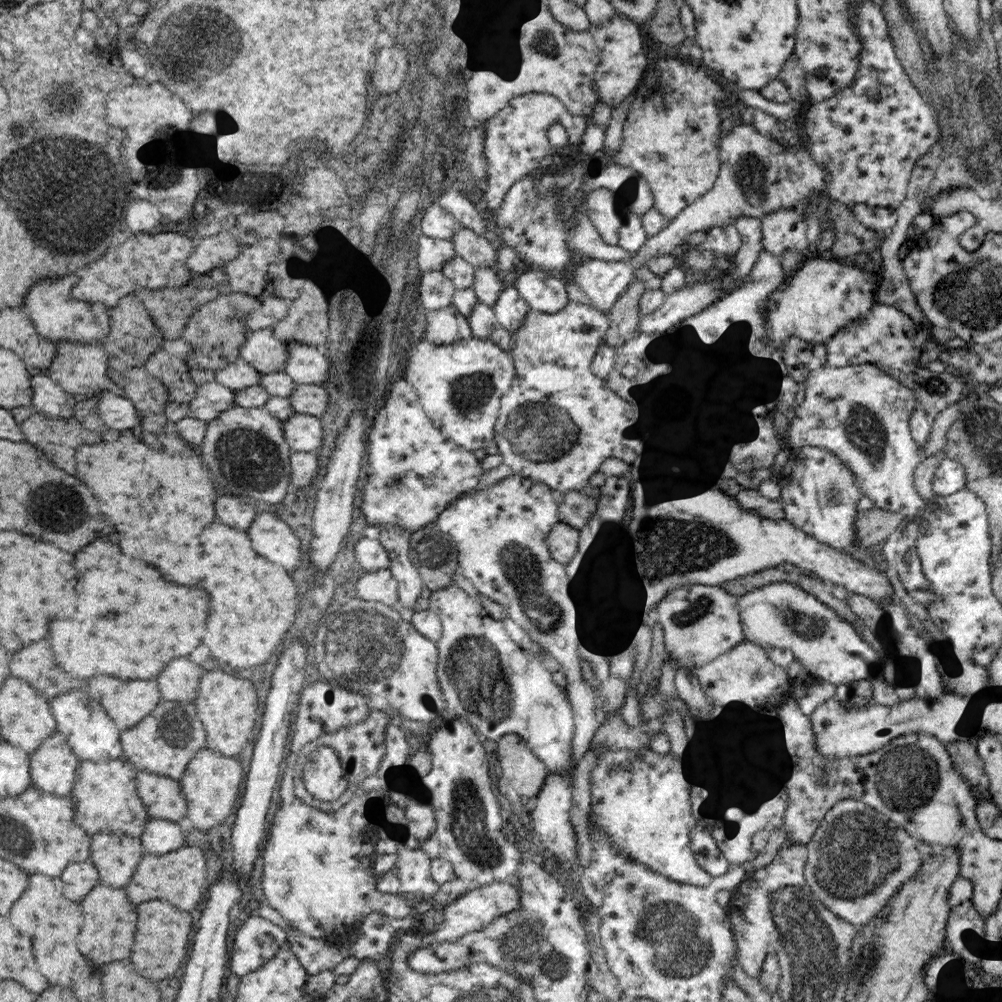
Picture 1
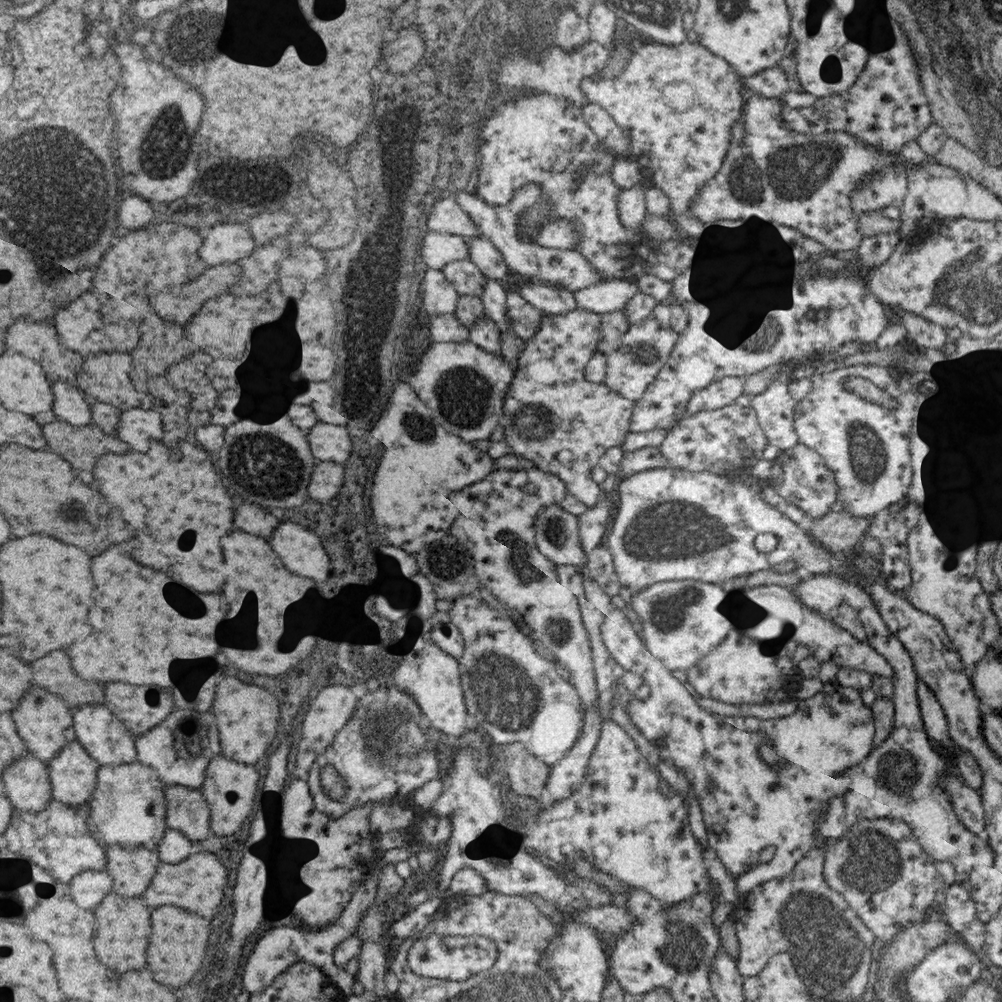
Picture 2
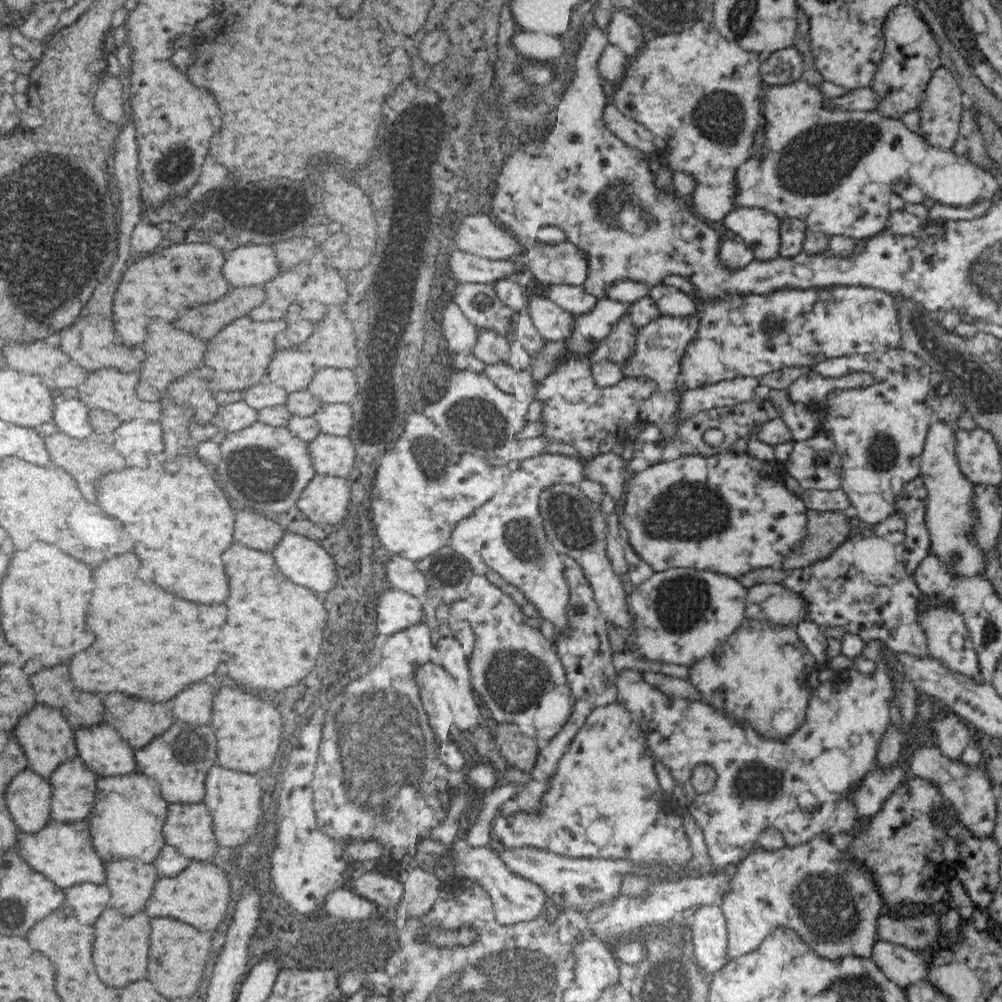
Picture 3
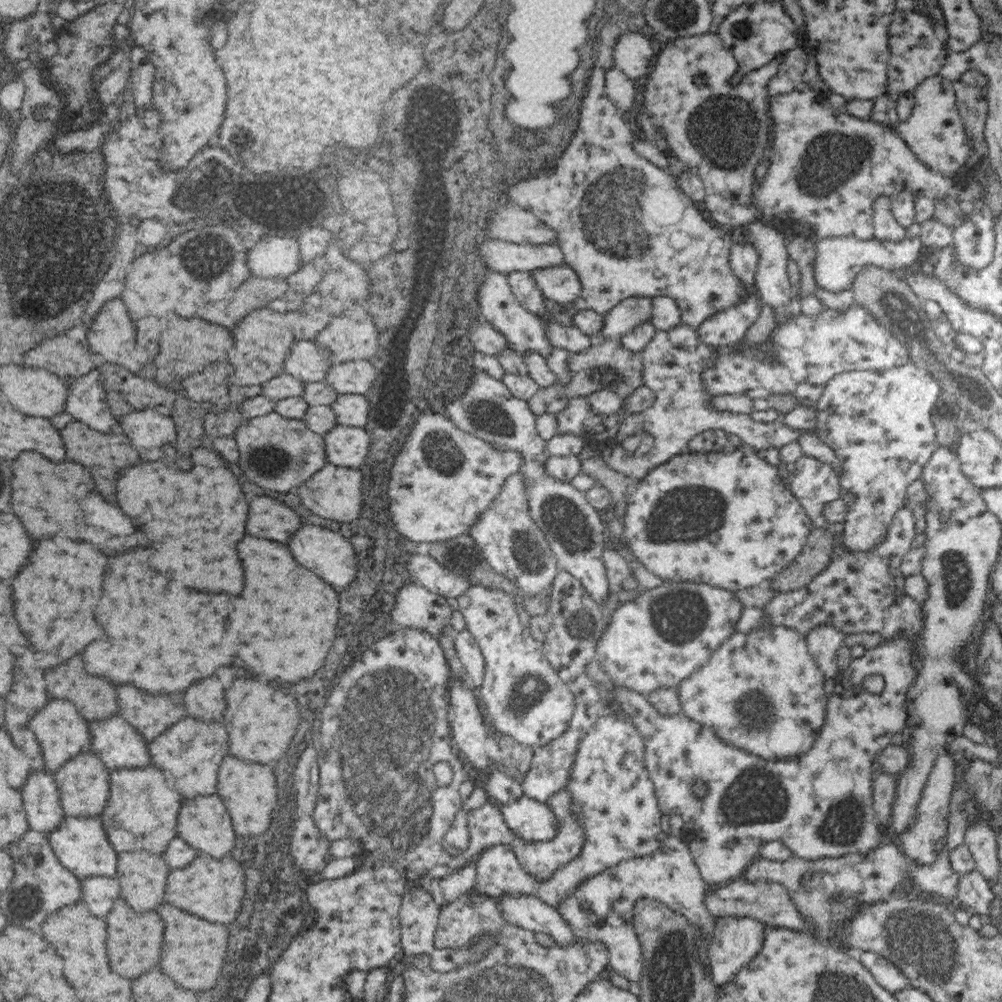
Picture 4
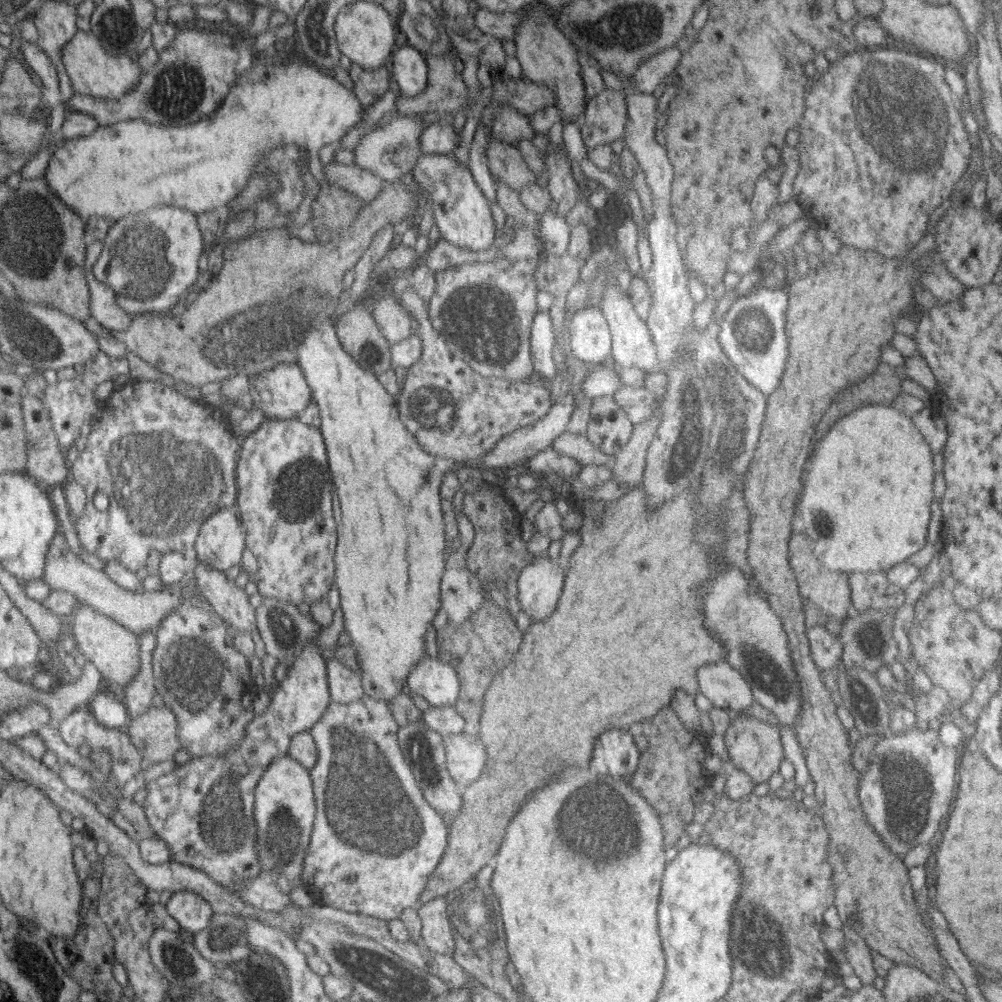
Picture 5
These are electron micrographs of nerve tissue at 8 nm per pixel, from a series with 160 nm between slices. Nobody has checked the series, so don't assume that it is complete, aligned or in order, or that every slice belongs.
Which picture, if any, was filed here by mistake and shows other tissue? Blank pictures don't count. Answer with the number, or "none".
5

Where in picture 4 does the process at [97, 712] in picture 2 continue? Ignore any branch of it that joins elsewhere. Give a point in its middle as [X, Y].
[116, 743]

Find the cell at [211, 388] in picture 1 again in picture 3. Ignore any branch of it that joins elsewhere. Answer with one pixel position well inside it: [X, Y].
[236, 417]

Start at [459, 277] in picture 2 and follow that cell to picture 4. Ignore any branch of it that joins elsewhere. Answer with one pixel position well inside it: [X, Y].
[498, 306]

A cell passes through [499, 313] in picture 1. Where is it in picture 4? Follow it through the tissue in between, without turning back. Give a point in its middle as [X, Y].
[570, 338]

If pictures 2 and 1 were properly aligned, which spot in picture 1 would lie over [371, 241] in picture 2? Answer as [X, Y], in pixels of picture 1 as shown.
[378, 247]

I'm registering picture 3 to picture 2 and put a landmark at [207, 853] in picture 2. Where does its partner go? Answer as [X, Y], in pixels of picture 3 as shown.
[198, 862]

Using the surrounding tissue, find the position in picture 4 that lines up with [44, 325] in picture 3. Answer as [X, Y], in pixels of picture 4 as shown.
[46, 312]

